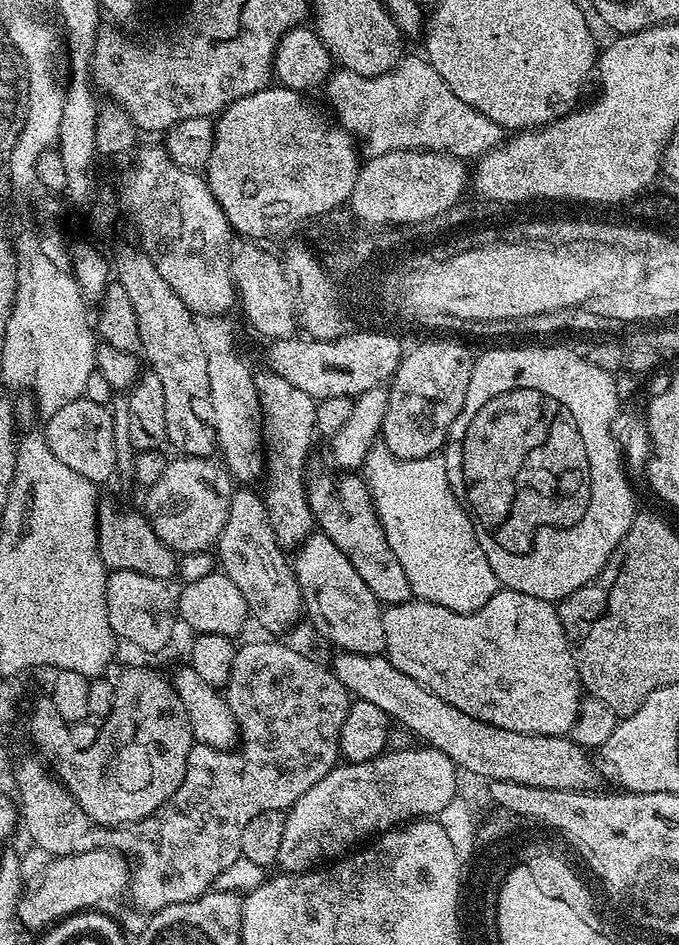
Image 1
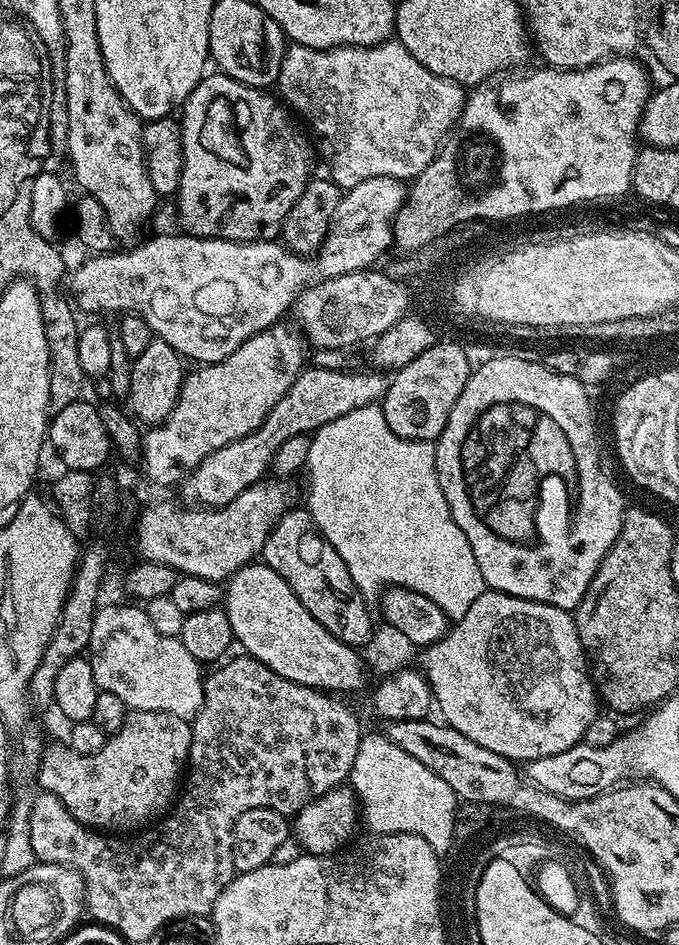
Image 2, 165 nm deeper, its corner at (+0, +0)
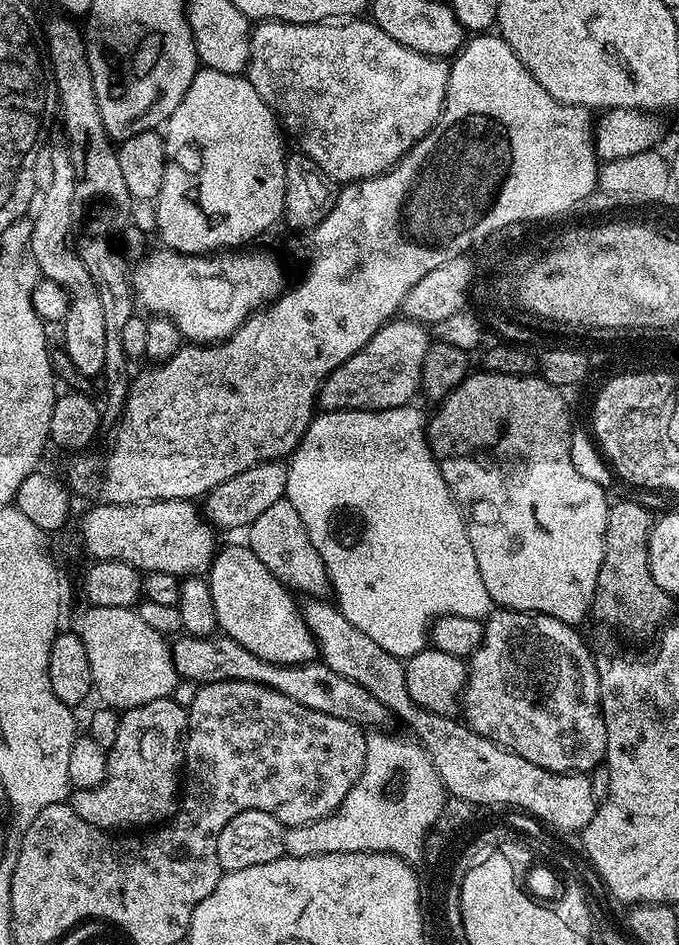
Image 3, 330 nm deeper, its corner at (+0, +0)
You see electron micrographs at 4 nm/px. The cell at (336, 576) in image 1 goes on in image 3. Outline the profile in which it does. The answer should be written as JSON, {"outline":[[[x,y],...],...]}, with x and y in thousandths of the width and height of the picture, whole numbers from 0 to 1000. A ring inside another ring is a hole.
{"outline":[[[420,527],[404,531],[362,560],[362,578],[415,616],[430,629],[443,626],[448,633],[477,633],[485,630],[486,619],[480,603],[468,582],[457,574],[457,565],[451,565],[451,557],[445,557],[445,548],[439,548],[439,540]]]}

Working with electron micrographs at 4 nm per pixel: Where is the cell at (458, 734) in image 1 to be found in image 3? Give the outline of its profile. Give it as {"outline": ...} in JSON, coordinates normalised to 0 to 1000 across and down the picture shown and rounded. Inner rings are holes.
{"outline":[[[358,575],[342,576],[337,580],[325,579],[312,592],[303,613],[315,635],[318,658],[328,672],[399,703],[458,703],[467,697],[465,676],[451,662],[439,639],[430,636],[434,635],[432,630],[415,616],[409,616],[409,612],[404,612],[404,607],[398,607],[398,603],[392,603],[392,599],[386,599],[386,595],[380,595],[380,590]]]}

